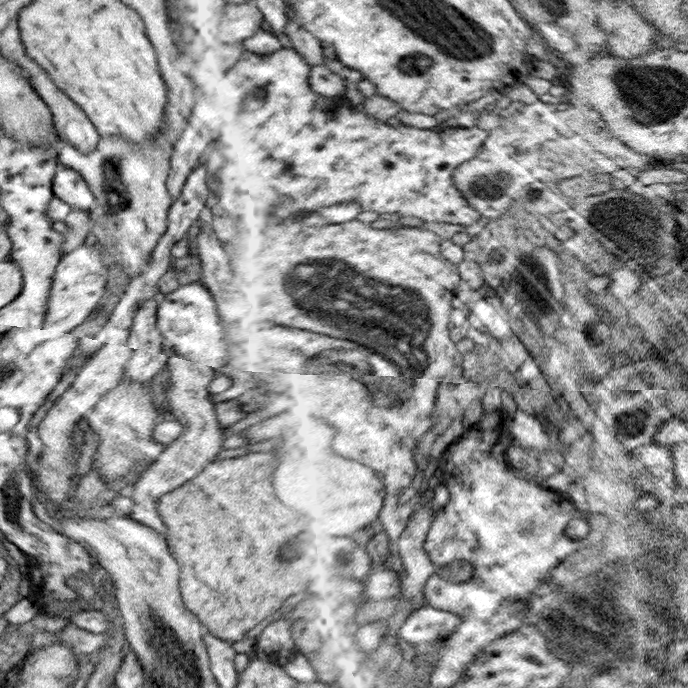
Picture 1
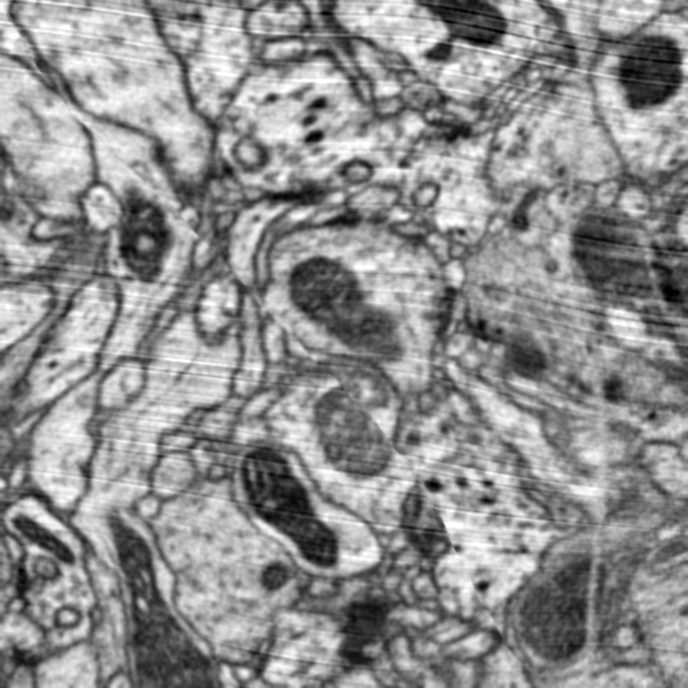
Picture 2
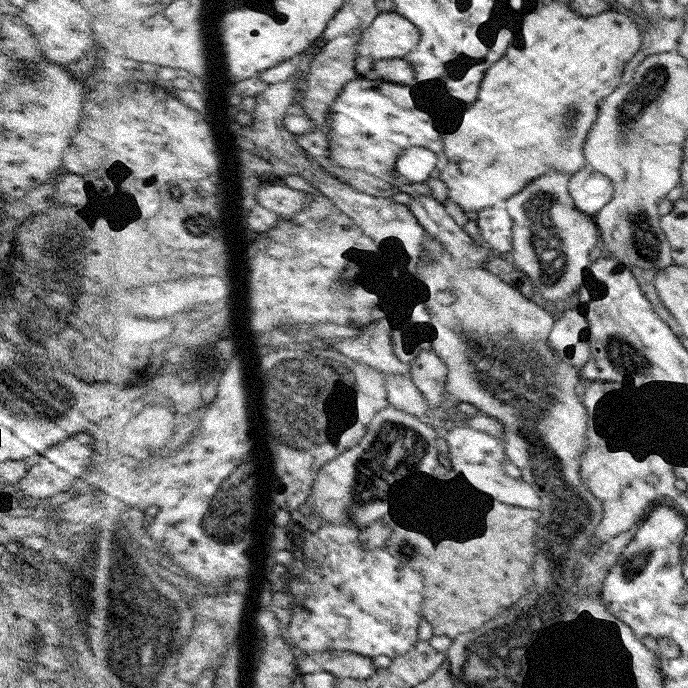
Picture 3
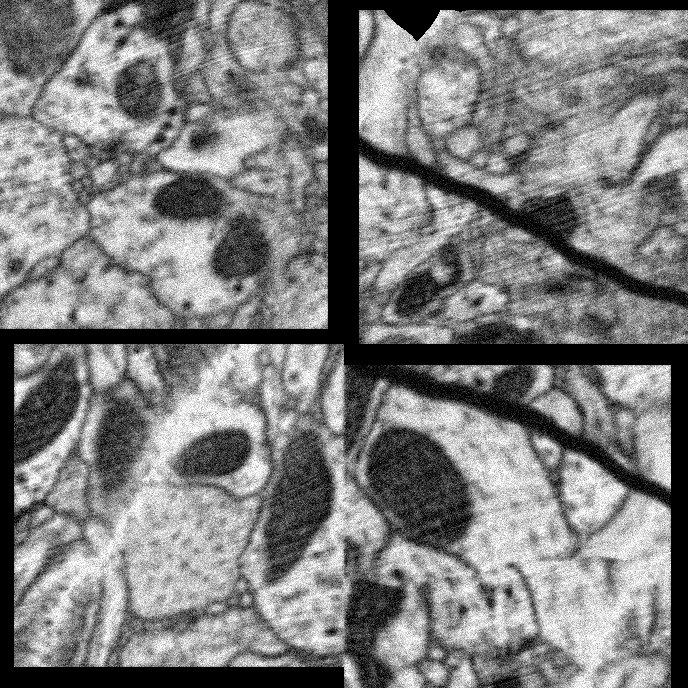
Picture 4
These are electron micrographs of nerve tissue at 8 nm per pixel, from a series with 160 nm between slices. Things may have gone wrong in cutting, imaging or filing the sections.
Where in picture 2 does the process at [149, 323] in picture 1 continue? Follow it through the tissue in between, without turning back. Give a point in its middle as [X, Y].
[175, 472]

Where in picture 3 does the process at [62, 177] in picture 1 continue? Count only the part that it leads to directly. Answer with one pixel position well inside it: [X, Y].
[590, 190]

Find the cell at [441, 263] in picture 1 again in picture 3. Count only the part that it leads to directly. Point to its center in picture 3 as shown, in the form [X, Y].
[314, 271]

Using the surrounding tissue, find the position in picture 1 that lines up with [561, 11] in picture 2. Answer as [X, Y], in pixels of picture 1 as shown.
[558, 35]

